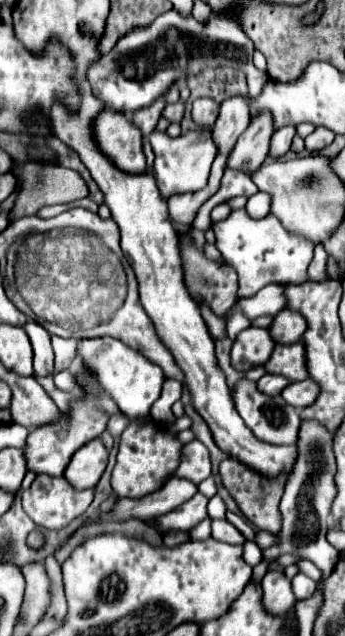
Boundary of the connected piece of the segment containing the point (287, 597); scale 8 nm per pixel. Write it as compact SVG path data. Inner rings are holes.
M268 571L262 579L264 599L262 603L270 613L286 613L294 609L296 595L292 593L292 581L286 579L284 571Z

